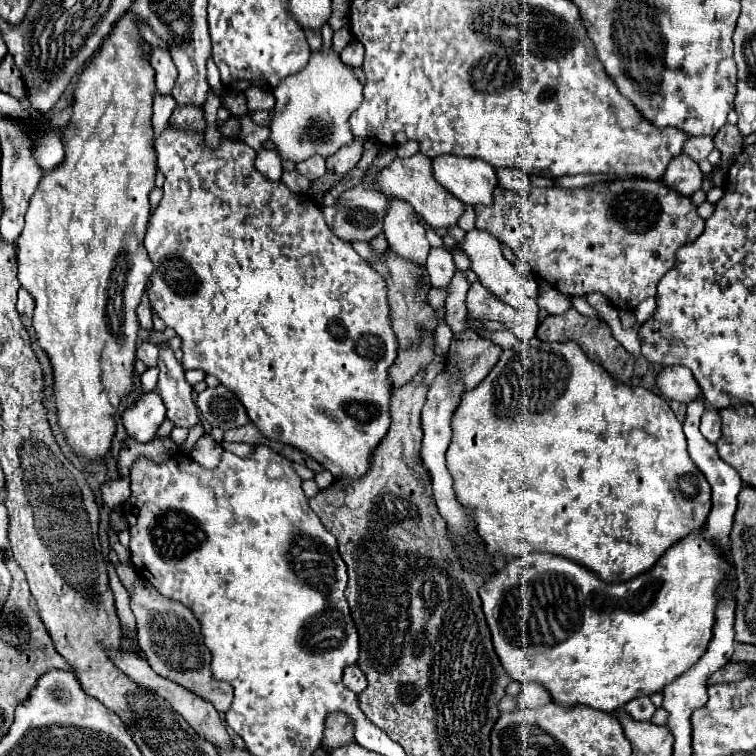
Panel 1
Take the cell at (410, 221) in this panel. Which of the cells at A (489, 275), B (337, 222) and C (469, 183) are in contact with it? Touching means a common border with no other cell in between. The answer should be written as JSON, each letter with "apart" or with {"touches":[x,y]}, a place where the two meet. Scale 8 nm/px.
{"A":"apart","B":{"touches":[385,216]},"C":"apart"}

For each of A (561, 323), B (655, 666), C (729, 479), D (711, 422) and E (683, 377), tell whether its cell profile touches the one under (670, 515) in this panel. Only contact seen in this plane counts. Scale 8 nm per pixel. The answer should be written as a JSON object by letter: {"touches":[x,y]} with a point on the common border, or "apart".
{"A":{"touches":[588,356]},"B":{"touches":[595,572]},"C":{"touches":[700,472]},"D":"apart","E":{"touches":[663,396]}}

